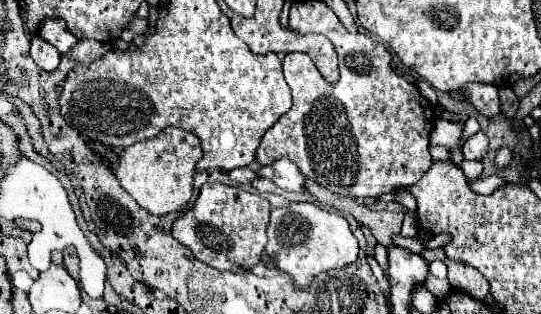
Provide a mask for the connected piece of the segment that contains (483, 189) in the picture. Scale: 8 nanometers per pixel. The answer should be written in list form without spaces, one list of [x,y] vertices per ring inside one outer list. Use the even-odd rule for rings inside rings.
[[[491,176],[491,178],[485,178],[485,180],[477,178],[477,180],[473,180],[473,182],[471,182],[471,180],[467,180],[467,182],[469,182],[469,188],[473,188],[473,190],[479,192],[479,194],[491,194],[493,188],[505,184],[501,176]]]

